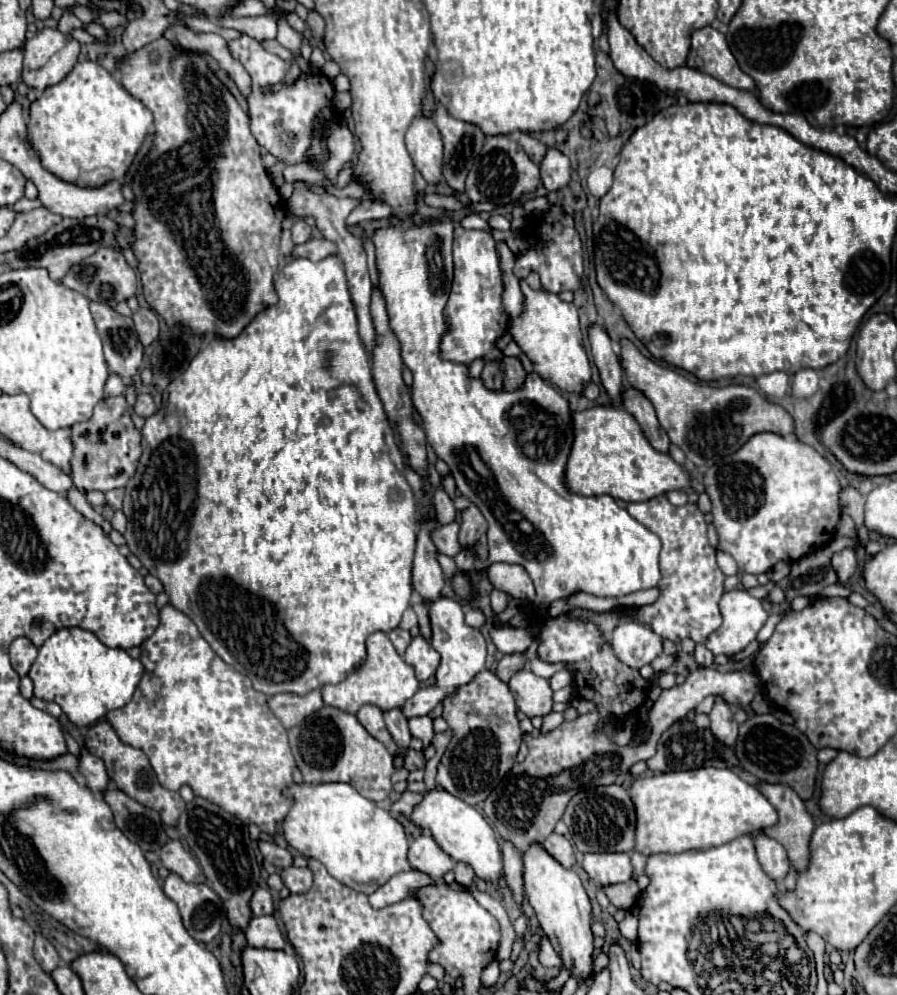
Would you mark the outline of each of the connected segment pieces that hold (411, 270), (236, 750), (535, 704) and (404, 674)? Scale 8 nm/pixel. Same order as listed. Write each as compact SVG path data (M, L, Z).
M446 216L440 222L434 222L430 226L390 226L390 228L384 228L384 230L376 230L372 240L376 244L376 264L378 264L378 272L380 272L380 286L382 286L386 306L388 306L388 314L390 314L390 324L392 324L392 330L396 332L398 340L402 342L402 360L414 374L414 384L412 384L414 408L418 410L418 414L422 418L428 444L434 448L438 458L442 458L448 464L448 468L452 470L458 490L470 502L478 502L476 506L480 508L480 512L488 520L490 562L510 562L510 564L524 566L526 572L530 574L530 578L534 580L536 602L540 602L540 604L550 604L554 600L562 600L562 598L566 598L574 592L580 592L580 590L588 592L588 594L594 594L594 596L614 596L614 598L618 598L618 596L626 596L630 592L636 592L636 590L658 586L658 582L660 582L660 568L658 568L660 538L656 534L652 534L646 526L642 526L638 520L634 520L624 508L620 508L612 496L606 496L606 494L602 494L602 496L578 496L578 494L570 492L564 484L564 470L566 470L566 462L568 462L572 442L574 442L574 426L572 426L572 414L570 414L568 400L556 388L552 388L544 378L540 378L536 372L526 374L524 384L516 392L506 392L506 390L494 392L494 390L488 390L484 386L482 378L472 378L468 374L466 364L456 364L456 362L440 358L442 336L450 330L448 320L444 316L444 304L448 302L448 292L450 292L450 286L452 286L452 230L454 230L454 222L452 222L450 216Z
M170 604L160 610L156 632L142 642L140 662L146 672L132 700L106 714L106 720L114 726L122 742L140 748L150 758L158 782L164 788L178 792L188 784L194 796L212 800L212 804L232 812L242 824L256 824L262 832L274 836L278 824L292 808L292 796L286 796L284 790L292 786L296 762L288 746L286 728L268 708L268 696L256 692L248 676L228 666L200 636L196 624Z
M520 670L510 680L516 706L528 716L546 716L552 710L552 690L546 678L532 674L532 670Z
M375 632L366 640L366 660L354 674L350 674L346 680L338 684L328 684L322 688L322 698L328 706L334 706L342 712L356 714L364 704L374 704L382 712L400 708L408 698L414 696L418 690L418 680L414 676L414 670L398 656L392 642L384 632Z

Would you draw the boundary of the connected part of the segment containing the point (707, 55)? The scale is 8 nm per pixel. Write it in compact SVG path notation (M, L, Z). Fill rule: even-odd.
M706 26L692 34L692 52L688 58L692 68L740 90L754 90L754 80L744 74L732 56L722 32Z

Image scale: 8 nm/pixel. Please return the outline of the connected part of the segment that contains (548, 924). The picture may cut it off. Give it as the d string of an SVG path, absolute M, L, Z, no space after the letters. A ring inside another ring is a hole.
M532 844L522 852L524 864L524 894L532 904L540 928L562 956L564 966L572 970L572 976L586 978L592 974L592 906L586 896L586 890L578 878L578 874L570 868L564 868L558 860L554 860L542 844Z

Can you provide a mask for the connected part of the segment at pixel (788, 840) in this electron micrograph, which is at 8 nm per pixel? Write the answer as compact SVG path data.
M762 784L760 786L760 792L770 800L770 804L778 810L778 816L780 816L780 822L772 828L766 828L764 834L774 838L776 842L780 842L786 852L788 852L788 858L792 862L792 866L796 868L796 872L804 872L808 870L808 860L810 860L810 838L812 838L812 832L814 832L814 822L812 822L812 816L808 814L804 802L798 798L798 794L788 788L788 786L782 786L782 784Z

